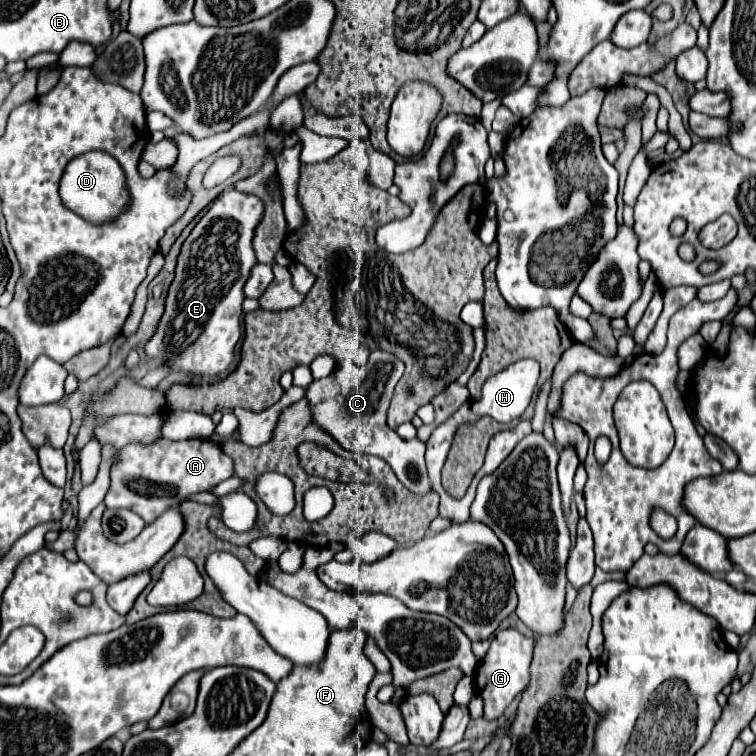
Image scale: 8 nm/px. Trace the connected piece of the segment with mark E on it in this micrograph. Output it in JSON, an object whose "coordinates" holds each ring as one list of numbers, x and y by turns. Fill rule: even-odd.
{"coordinates":[[228,189,220,193,208,207,208,211,202,215,202,219,196,223,192,233,186,237,182,243,176,269,174,269,174,279,168,287,166,295,166,305,164,305,164,315,160,317,160,323,150,337,150,341,144,345,144,353,150,361,164,363,176,371,184,371,190,375,200,375,200,377,228,377,234,367,238,365,236,359,236,345,242,335,242,301,246,299,244,295,244,285,250,277,252,267,258,263,252,247,254,231,260,225,264,217,264,203,256,195,246,195,236,189]]}

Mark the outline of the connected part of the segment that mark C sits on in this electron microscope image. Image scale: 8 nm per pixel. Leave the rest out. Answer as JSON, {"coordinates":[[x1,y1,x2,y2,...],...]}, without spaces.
{"coordinates":[[372,351,364,367,338,367,332,375,312,381,306,391,306,399,314,409,314,419,318,425,322,425,322,429,326,429,344,449,384,459,408,489,412,489,416,495,426,495,432,489,430,481,426,479,424,443,420,439,402,439,386,423,386,411,402,373,404,363,398,361,392,353]]}

